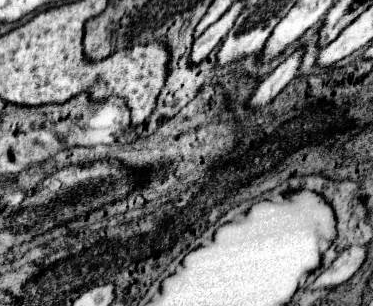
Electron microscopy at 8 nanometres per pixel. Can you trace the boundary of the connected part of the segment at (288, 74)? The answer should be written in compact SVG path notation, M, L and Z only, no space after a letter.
M298 47L290 57L286 57L266 79L260 81L254 97L250 99L252 107L262 107L266 103L270 103L298 73L300 63L304 57L304 47Z

